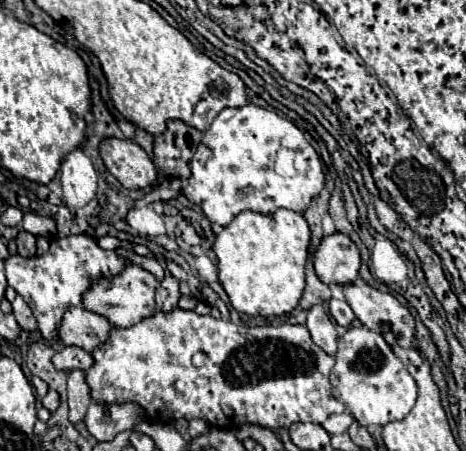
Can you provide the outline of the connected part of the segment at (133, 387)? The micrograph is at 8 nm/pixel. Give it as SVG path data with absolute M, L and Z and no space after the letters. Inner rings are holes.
M176 307L170 313L164 313L164 311L158 309L158 311L154 311L154 315L142 319L140 323L136 323L132 327L126 327L126 329L116 329L114 327L110 331L106 343L102 343L98 349L92 351L92 359L94 359L92 367L84 371L86 373L86 383L88 383L90 393L92 393L92 399L96 403L104 405L104 407L114 405L114 403L120 403L120 405L122 403L136 403L136 405L140 405L144 409L144 413L146 413L146 417L150 421L158 421L158 419L160 421L176 421L176 419L192 421L192 419L204 419L212 427L218 427L218 423L220 423L220 427L236 427L238 429L238 427L250 423L250 425L260 425L260 427L268 427L268 429L278 429L278 427L290 427L296 421L302 421L302 423L306 423L306 421L310 421L310 423L322 423L332 413L344 413L346 411L346 405L332 395L332 385L328 381L328 373L334 367L334 357L326 355L310 339L310 333L308 333L308 329L304 325L290 325L290 323L286 323L286 325L280 325L280 327L264 325L264 327L250 327L250 329L246 329L244 325L234 325L234 323L230 323L226 319L214 319L212 315L196 315L194 311L182 311L180 307ZM196 351L204 351L210 357L210 361L202 369L196 369L192 365L192 361L190 361L192 359L192 353L196 353Z

